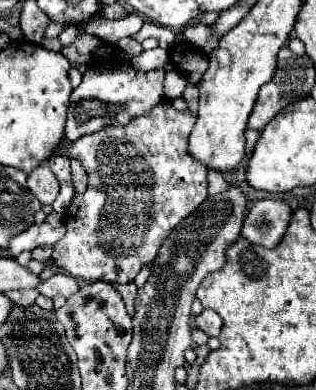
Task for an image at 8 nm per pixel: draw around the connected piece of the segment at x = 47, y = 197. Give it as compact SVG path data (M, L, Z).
M41 164L29 174L27 188L41 200L41 204L51 204L59 194L59 180L47 164Z

